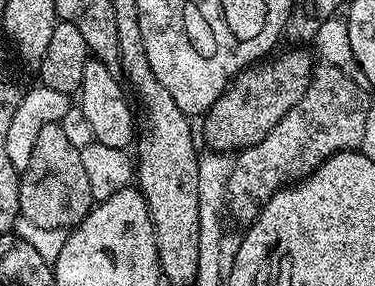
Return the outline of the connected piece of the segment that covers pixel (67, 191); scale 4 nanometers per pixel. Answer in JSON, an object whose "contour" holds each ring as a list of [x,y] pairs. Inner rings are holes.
{"contour":[[[60,124],[46,125],[46,129],[38,133],[38,141],[34,141],[34,149],[30,153],[30,165],[26,165],[20,176],[22,218],[42,229],[67,232],[73,227],[79,227],[93,206],[90,180],[86,178],[80,148],[70,145],[70,141],[62,134]]]}

